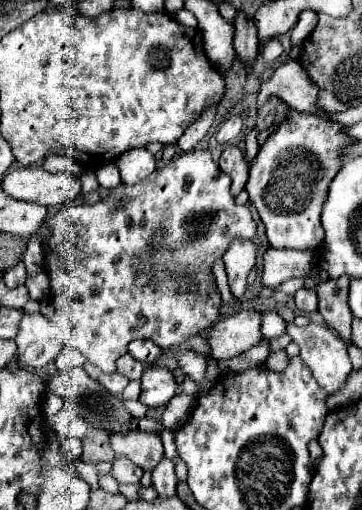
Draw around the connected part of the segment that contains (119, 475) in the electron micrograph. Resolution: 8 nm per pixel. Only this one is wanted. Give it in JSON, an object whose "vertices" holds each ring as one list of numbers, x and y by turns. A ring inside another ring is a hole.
{"vertices":[[119,458,113,462,113,470,111,470,113,478,117,482,124,484,139,484,141,482,141,474,143,470,139,470,139,466,133,466,129,460]]}

